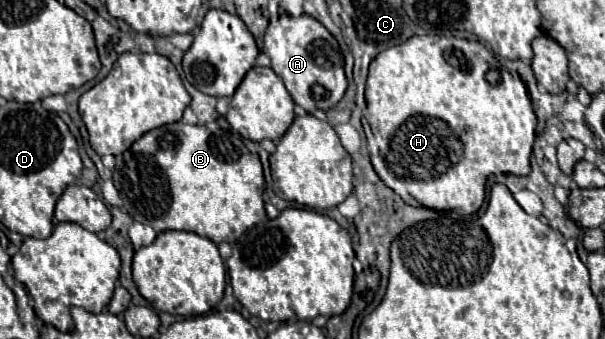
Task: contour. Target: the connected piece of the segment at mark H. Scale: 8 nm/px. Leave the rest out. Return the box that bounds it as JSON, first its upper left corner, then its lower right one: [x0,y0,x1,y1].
[362,34,537,214]

